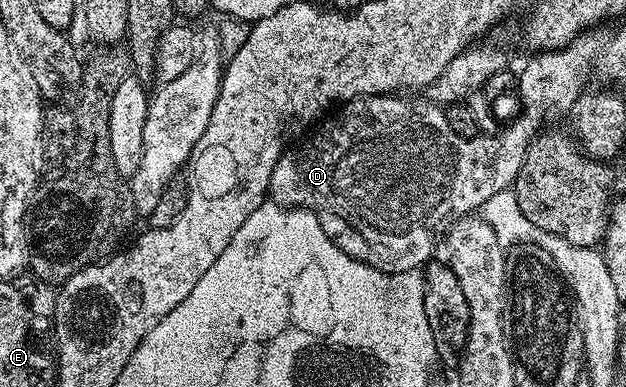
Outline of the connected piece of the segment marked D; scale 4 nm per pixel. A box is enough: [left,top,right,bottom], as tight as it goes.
[269,33,601,275]

